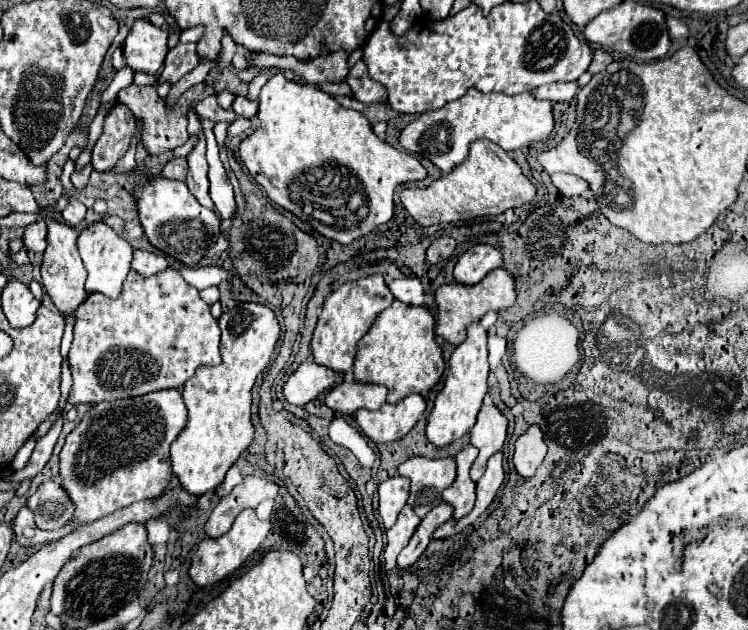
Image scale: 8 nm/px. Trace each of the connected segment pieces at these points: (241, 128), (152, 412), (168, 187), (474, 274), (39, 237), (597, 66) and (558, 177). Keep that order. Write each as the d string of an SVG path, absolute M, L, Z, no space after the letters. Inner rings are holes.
M236 117L236 121L228 127L228 135L242 135L242 133L250 131L250 127L252 127L252 121L250 119Z
M164 389L142 397L94 405L82 417L78 427L66 437L66 443L60 451L60 481L62 487L68 491L72 503L76 505L74 523L92 523L136 501L158 497L172 479L170 443L174 441L178 431L182 431L184 425L186 405L182 403L180 389Z
M148 177L144 185L134 185L132 197L136 201L138 217L150 245L178 259L184 265L196 265L220 237L220 217L212 209L202 207L190 195L184 181L174 181L166 177ZM168 225L172 227L174 233L166 237L162 229Z
M484 243L470 247L454 267L454 279L464 285L478 283L492 269L502 267L502 253L494 247L484 247Z
M40 219L40 221L36 221L36 223L26 227L22 239L24 239L24 243L26 243L26 247L30 251L42 253L46 249L46 239L44 237L46 237L46 221Z
M596 49L596 51L594 51L594 57L592 57L592 63L590 63L590 67L588 67L588 71L590 71L592 75L594 75L594 73L600 73L600 71L604 71L610 63L612 63L612 55L606 53L604 49Z
M556 173L556 175L552 175L550 179L552 179L554 187L556 187L562 195L566 195L566 197L582 195L582 193L588 191L586 181L584 181L584 179L576 179L574 175L562 175L562 173Z

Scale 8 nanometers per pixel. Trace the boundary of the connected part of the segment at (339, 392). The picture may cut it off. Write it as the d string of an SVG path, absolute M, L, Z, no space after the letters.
M346 379L326 395L326 405L342 415L354 415L358 409L376 411L386 401L386 387L362 385Z

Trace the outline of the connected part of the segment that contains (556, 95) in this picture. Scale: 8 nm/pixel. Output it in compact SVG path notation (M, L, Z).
M572 81L572 83L548 83L548 85L542 85L542 87L538 87L532 95L536 97L536 99L548 99L548 101L552 101L552 103L568 103L568 101L572 101L572 97L576 95L576 91L578 91L578 83L576 81Z

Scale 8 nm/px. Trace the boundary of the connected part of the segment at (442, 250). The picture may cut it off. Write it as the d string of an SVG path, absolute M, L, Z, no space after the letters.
M440 237L436 239L428 249L426 249L426 263L438 263L438 261L444 261L452 255L456 247L456 241L452 237Z

